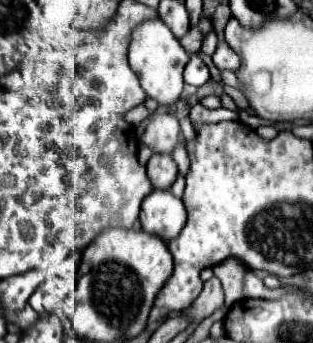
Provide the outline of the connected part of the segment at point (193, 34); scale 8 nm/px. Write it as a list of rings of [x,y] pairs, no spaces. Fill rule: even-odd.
[[[201,17],[201,21],[199,21],[195,27],[191,27],[191,29],[187,31],[187,35],[183,35],[179,41],[181,41],[181,45],[183,45],[189,53],[197,53],[197,51],[201,49],[203,37],[205,37],[205,33],[207,33],[209,29],[211,29],[211,19]]]

